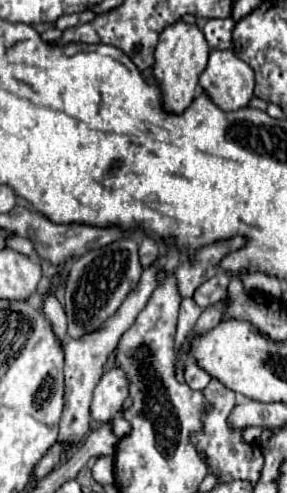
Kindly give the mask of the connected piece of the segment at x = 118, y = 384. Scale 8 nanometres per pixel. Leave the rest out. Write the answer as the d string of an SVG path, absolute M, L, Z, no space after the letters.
M114 368L106 372L98 382L90 406L90 416L98 422L108 422L122 410L122 404L126 400L128 400L128 378L124 370Z

